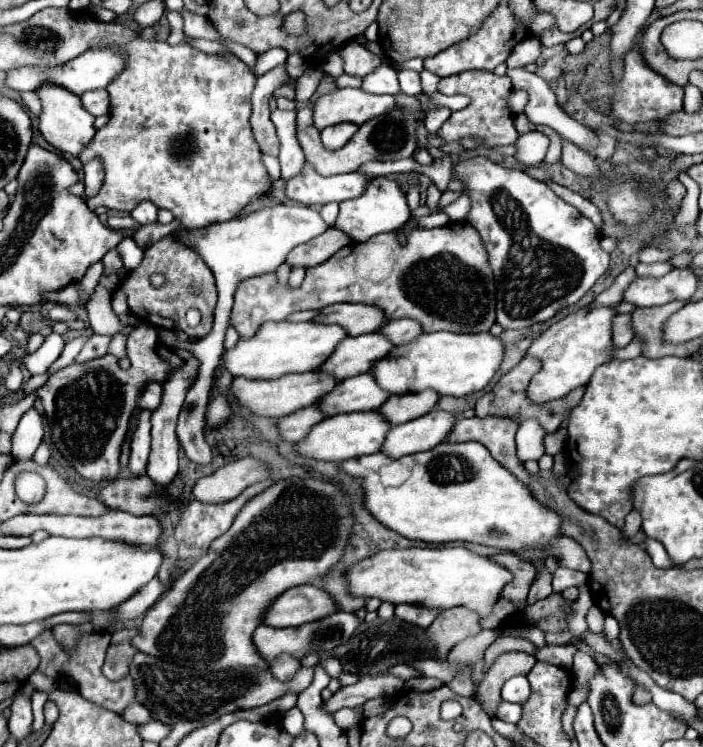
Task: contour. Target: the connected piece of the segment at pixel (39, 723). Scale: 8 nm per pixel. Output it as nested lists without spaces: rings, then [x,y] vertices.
[[[36,691],[31,697],[34,727],[32,731],[40,731],[44,727],[44,703],[48,701],[48,695],[41,691]]]

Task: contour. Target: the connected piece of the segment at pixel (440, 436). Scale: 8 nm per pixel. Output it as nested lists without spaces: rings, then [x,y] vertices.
[[[432,409],[430,413],[418,419],[412,419],[402,425],[394,425],[388,431],[388,437],[382,445],[382,453],[386,453],[392,459],[398,459],[410,453],[428,451],[448,439],[454,421],[458,421],[456,413]]]

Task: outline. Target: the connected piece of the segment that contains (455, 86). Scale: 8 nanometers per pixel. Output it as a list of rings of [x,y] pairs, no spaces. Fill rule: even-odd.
[[[466,71],[466,73],[458,73],[458,75],[450,75],[446,79],[440,79],[438,91],[444,95],[468,95],[472,99],[472,103],[466,109],[452,113],[442,125],[440,137],[444,137],[446,141],[458,141],[460,137],[466,137],[466,135],[482,137],[488,147],[506,147],[506,145],[514,145],[518,141],[520,133],[516,131],[514,115],[510,113],[510,109],[506,105],[506,97],[512,91],[510,77],[506,77],[506,75],[498,77],[498,75],[486,73],[486,71]]]

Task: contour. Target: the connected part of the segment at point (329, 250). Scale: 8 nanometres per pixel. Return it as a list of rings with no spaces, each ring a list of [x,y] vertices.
[[[328,229],[326,233],[314,237],[312,241],[298,245],[290,251],[286,263],[290,267],[316,267],[320,263],[324,263],[326,259],[330,259],[336,251],[340,251],[342,247],[346,247],[352,239],[346,237],[346,233],[342,233],[340,229]]]

